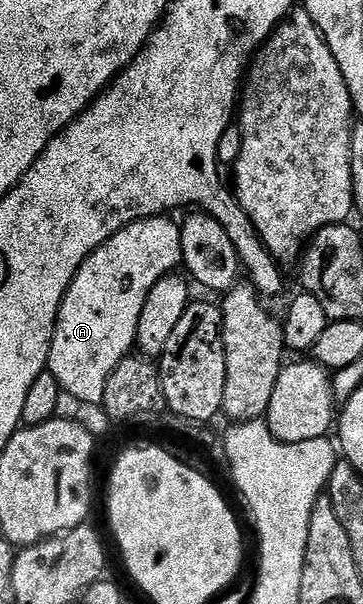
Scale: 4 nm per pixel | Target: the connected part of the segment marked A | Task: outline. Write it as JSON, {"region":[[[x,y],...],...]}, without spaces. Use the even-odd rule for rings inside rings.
{"region":[[[170,216],[132,221],[97,247],[77,271],[59,308],[47,369],[60,390],[87,405],[102,406],[109,375],[132,352],[141,307],[153,287],[183,264],[181,231]]]}

